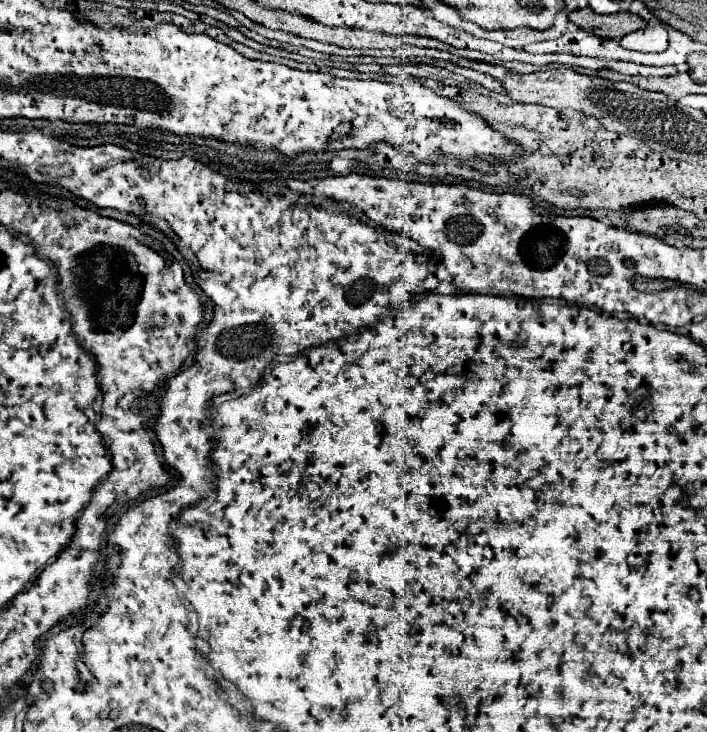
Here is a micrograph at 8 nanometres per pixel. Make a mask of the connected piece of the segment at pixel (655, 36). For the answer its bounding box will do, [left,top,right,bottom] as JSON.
[619,24,667,52]

